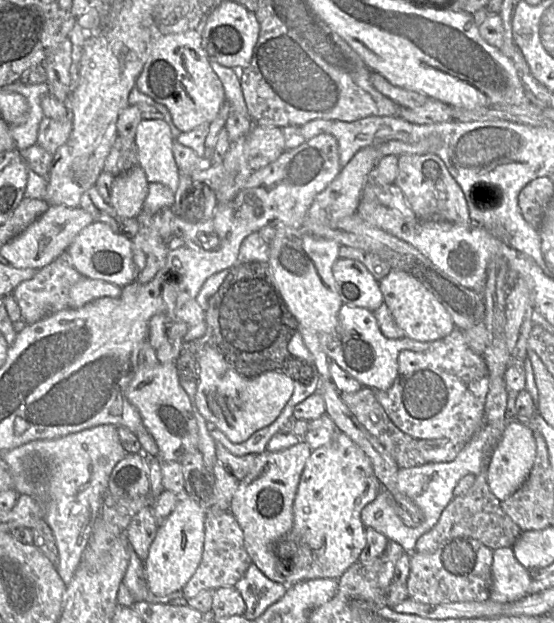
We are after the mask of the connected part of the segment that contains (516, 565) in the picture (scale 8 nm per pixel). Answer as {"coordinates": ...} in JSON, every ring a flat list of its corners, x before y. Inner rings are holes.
{"coordinates":[[512,547,493,550,491,571,490,599,513,602,528,594,531,584,529,570,516,559]]}

